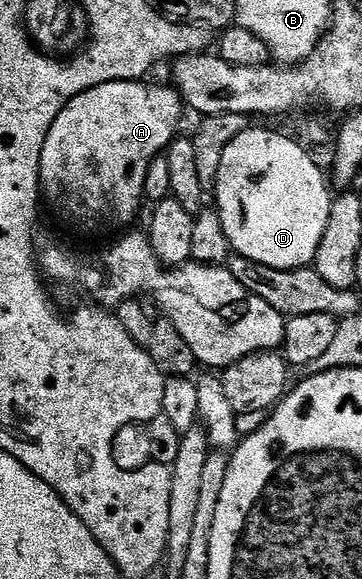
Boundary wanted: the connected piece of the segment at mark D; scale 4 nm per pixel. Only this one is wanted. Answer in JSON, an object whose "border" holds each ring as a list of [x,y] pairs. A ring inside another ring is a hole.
{"border":[[[245,127],[227,142],[227,150],[223,150],[223,158],[219,161],[215,185],[215,207],[223,218],[223,230],[227,230],[230,249],[263,266],[275,266],[281,270],[310,267],[319,250],[319,242],[323,242],[323,230],[327,230],[331,203],[328,187],[326,173],[325,176],[321,173],[320,166],[305,153],[303,145],[269,128]]]}

